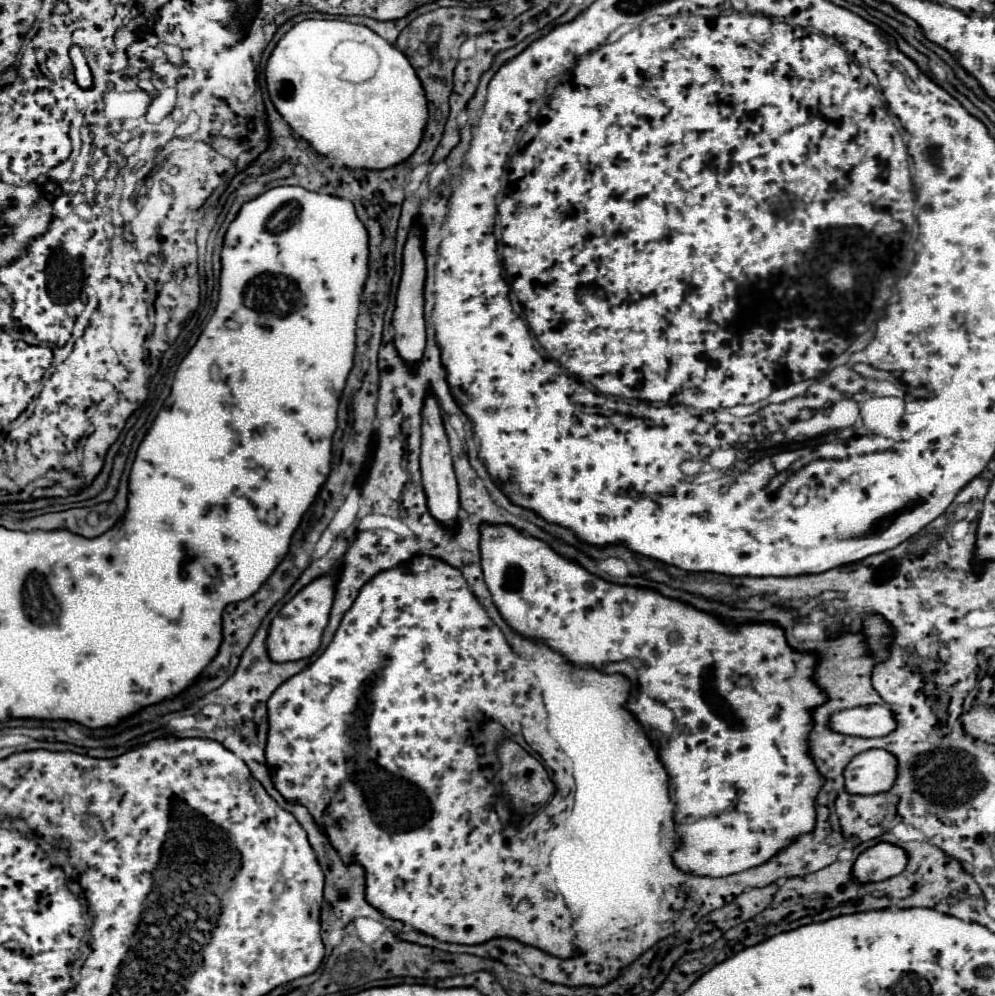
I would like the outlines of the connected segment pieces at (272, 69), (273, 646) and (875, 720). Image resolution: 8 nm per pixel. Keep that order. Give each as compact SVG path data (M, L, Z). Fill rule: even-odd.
M306 19L300 21L298 25L294 25L274 47L268 65L266 65L266 85L268 85L268 93L270 93L270 101L274 103L274 107L278 109L278 113L286 119L286 123L294 129L296 135L300 135L302 139L306 139L320 155L328 157L328 159L338 159L344 167L350 169L388 169L394 167L402 161L406 161L418 147L426 123L428 123L428 101L424 97L424 89L420 79L416 77L414 67L410 65L410 61L388 41L384 41L382 37L378 37L374 31L366 29L364 25L354 25L348 21L338 21L338 19Z
M340 569L336 571L336 575L326 575L326 577L314 579L280 609L280 613L276 615L276 619L270 625L270 637L268 637L270 657L274 657L274 661L304 659L304 657L310 657L318 649L322 631L328 625L328 615L330 615L334 593L336 593L336 583L340 579L338 573L340 573Z
M882 703L882 705L854 707L840 711L830 719L830 727L844 735L884 737L898 727L898 721L892 709L886 703Z

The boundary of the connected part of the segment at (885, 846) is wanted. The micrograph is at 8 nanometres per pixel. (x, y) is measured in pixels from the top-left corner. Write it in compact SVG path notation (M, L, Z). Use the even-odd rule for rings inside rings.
M876 843L874 847L866 849L854 863L852 873L854 879L860 883L866 881L884 881L890 879L908 865L908 853L892 843Z

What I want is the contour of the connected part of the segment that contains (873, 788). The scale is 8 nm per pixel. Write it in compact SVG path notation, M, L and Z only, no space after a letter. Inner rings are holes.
M870 749L860 753L844 769L846 791L854 795L874 795L890 791L898 777L898 759L890 751Z

